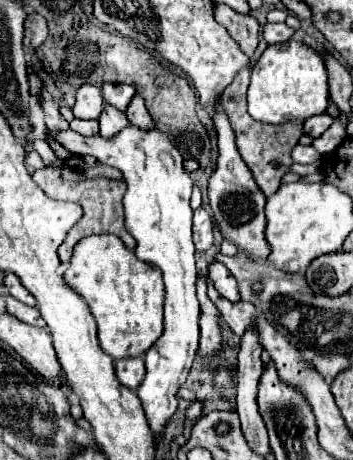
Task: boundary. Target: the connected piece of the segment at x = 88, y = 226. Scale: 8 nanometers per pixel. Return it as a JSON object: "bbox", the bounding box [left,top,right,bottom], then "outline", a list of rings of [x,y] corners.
{"bbox":[33,164,135,264],"outline":[[[61,164],[61,166],[45,166],[45,168],[39,168],[35,170],[33,174],[33,180],[37,182],[37,186],[41,186],[47,196],[54,200],[67,200],[67,202],[77,202],[79,206],[83,206],[85,210],[85,216],[69,230],[65,242],[59,246],[57,254],[59,254],[59,260],[63,264],[69,262],[71,258],[71,252],[73,252],[73,246],[83,240],[85,236],[91,236],[91,234],[117,234],[129,250],[133,250],[135,246],[135,240],[131,238],[131,234],[125,230],[123,226],[123,204],[121,204],[121,198],[125,194],[125,182],[123,180],[111,180],[111,178],[83,178],[81,172],[77,168],[71,168],[67,164]]]}

